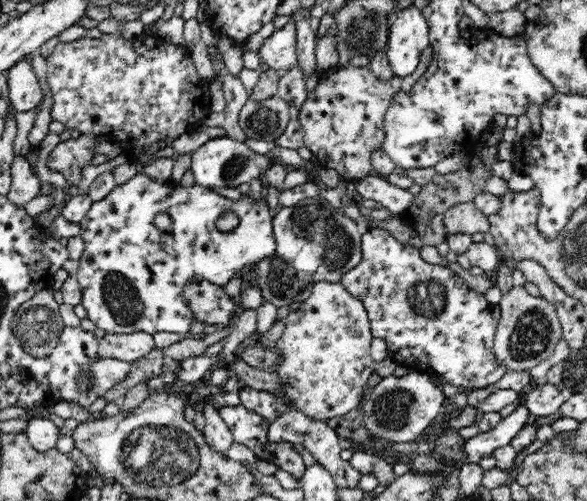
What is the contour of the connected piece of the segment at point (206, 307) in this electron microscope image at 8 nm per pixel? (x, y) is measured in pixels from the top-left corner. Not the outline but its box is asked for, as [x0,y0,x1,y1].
[183,281,235,326]

